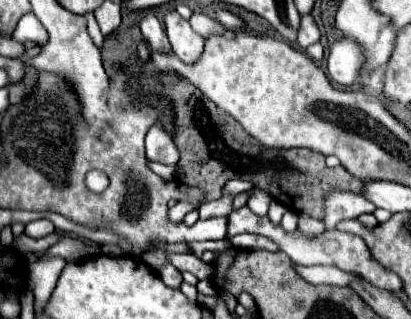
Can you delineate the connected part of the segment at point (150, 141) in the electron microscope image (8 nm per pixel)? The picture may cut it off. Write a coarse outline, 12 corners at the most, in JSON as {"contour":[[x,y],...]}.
{"contour":[[161,125],[145,137],[149,161],[175,165],[179,151]]}

